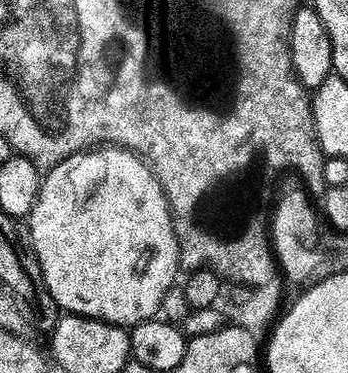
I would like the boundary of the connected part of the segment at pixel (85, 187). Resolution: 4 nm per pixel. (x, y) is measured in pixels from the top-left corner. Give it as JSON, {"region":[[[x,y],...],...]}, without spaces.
{"region":[[[94,147],[86,152],[71,155],[63,159],[63,163],[48,170],[44,174],[35,207],[29,212],[27,232],[29,244],[33,246],[35,255],[39,259],[39,267],[43,271],[47,291],[51,291],[58,310],[69,315],[94,317],[122,327],[132,327],[140,321],[154,320],[160,314],[163,295],[167,295],[167,291],[174,288],[176,281],[173,280],[176,279],[177,273],[179,274],[177,236],[173,230],[173,217],[169,214],[169,204],[161,189],[161,184],[157,182],[157,176],[150,171],[148,164],[138,154],[120,147]]]}

